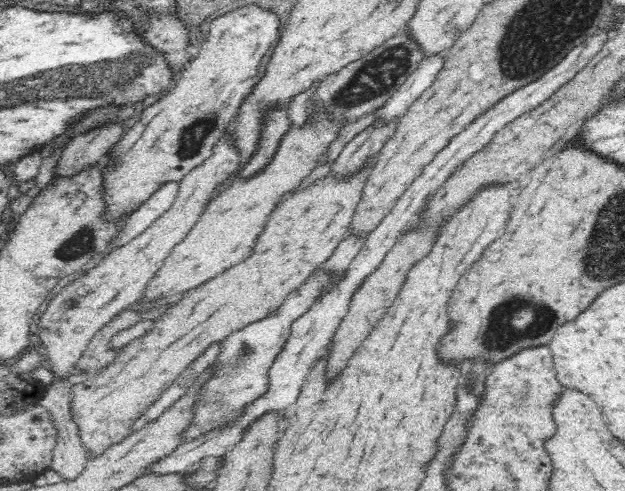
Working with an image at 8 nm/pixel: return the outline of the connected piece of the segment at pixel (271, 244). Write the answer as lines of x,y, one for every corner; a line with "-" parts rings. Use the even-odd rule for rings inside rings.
368,163
368,165
364,165
356,175
352,175
352,177
348,177
348,179
336,179
328,174
328,176
316,180
313,184
310,184
303,191
294,193
294,197
288,197
288,201
286,203
282,203
282,205
278,205
276,209
271,211
269,218
267,219
266,225
263,227
259,236
256,236
256,243
254,243
254,249
252,249
252,255
244,261
244,263
240,263
240,265
236,265
236,267
232,267
230,271
226,271
226,273
222,273
222,275
218,275
218,277
214,277
212,281
208,281
208,283
204,283
204,285
200,285
200,287
196,287
196,289
192,289
192,291
188,291
188,293
184,293
174,305
170,305
156,321
154,321
154,325
150,326
150,329
144,333
144,335
140,335
140,337
135,337
127,343
123,345
120,349
115,351
115,356
112,358
110,363
107,363
106,366
101,367
95,374
89,375
84,381
81,383
76,383
72,387
72,395
70,400
70,411
72,411
71,420
74,422
74,425
77,427
77,432
80,438
80,442
82,442
82,446
86,452
88,452
89,460
95,459
103,455
108,448
112,445
121,443
123,439
126,439
128,435
131,434
131,428
136,421
136,419
144,418
144,413
146,410
154,403
166,388
170,387
171,383
196,359
200,357
206,349
212,347
215,343
220,343
223,339
226,339
228,335
234,333
234,331
238,331
243,327
246,327
248,323
254,323
255,321
260,321
260,319
264,319
264,317
268,317
270,313
274,311
274,309
278,309
284,298
292,291
292,289
296,289
318,265
322,265
330,255
332,255
333,251
338,247
338,244
346,235
348,235
348,227
350,227
350,221
352,221
352,215
354,215
354,209
358,207
358,201
360,201
360,193
362,193
363,185
365,179
368,177
369,171
371,170
371,165
374,163

